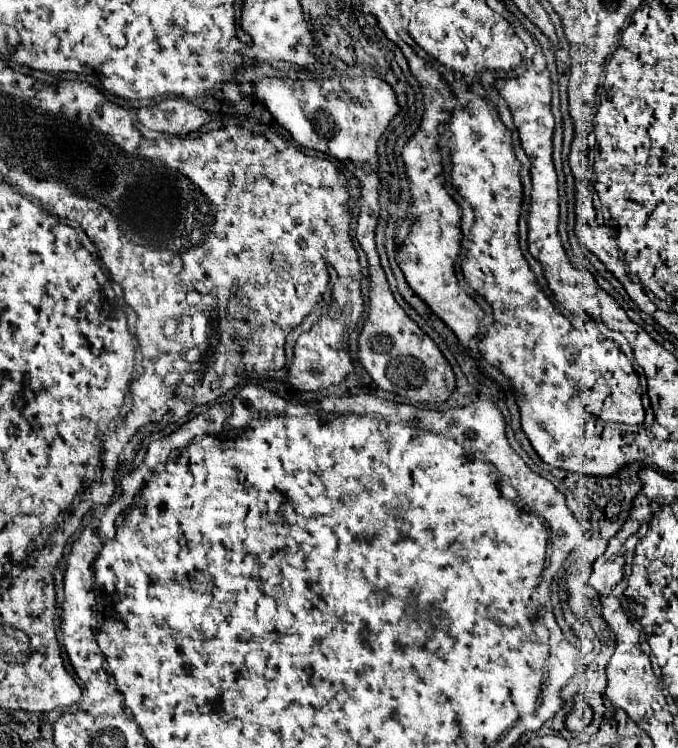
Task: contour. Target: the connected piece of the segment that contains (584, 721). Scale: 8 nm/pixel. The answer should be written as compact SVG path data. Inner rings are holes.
M577 695L573 711L565 719L565 727L569 731L585 731L591 723L593 723L593 711L591 711L591 707L585 703L585 699L581 695Z

